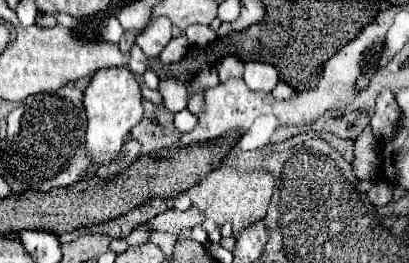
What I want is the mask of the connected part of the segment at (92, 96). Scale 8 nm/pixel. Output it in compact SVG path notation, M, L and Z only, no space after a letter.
M127 67L101 69L93 75L91 83L87 85L87 89L83 93L83 107L85 107L85 115L87 115L83 147L91 161L91 171L95 171L99 165L107 165L117 159L131 129L143 117L139 83Z

